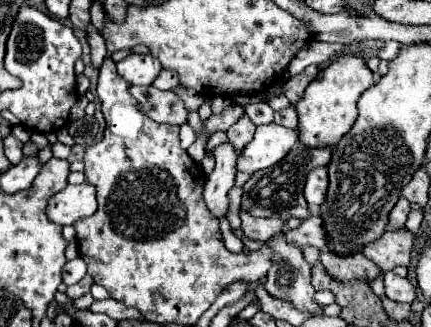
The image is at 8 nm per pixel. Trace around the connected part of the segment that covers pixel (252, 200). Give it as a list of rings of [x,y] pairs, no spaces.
[[[296,143],[294,149],[276,165],[256,171],[246,183],[242,193],[242,207],[250,211],[254,217],[278,217],[282,221],[288,221],[292,217],[306,219],[310,215],[306,199],[300,199],[302,185],[308,177],[308,173],[314,167],[326,167],[332,157],[332,147],[304,147],[302,143]]]

